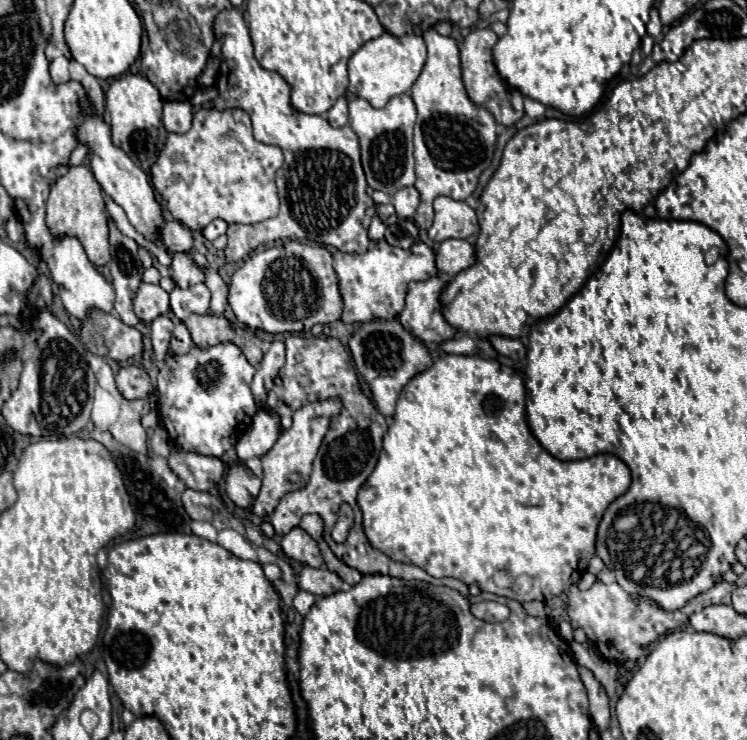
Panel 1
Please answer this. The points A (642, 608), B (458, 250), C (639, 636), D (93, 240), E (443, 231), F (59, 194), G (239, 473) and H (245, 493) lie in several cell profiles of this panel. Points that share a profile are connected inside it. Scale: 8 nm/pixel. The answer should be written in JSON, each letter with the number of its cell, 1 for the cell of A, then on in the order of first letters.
{"A":1,"B":2,"C":1,"D":3,"E":4,"F":3,"G":5,"H":5}

